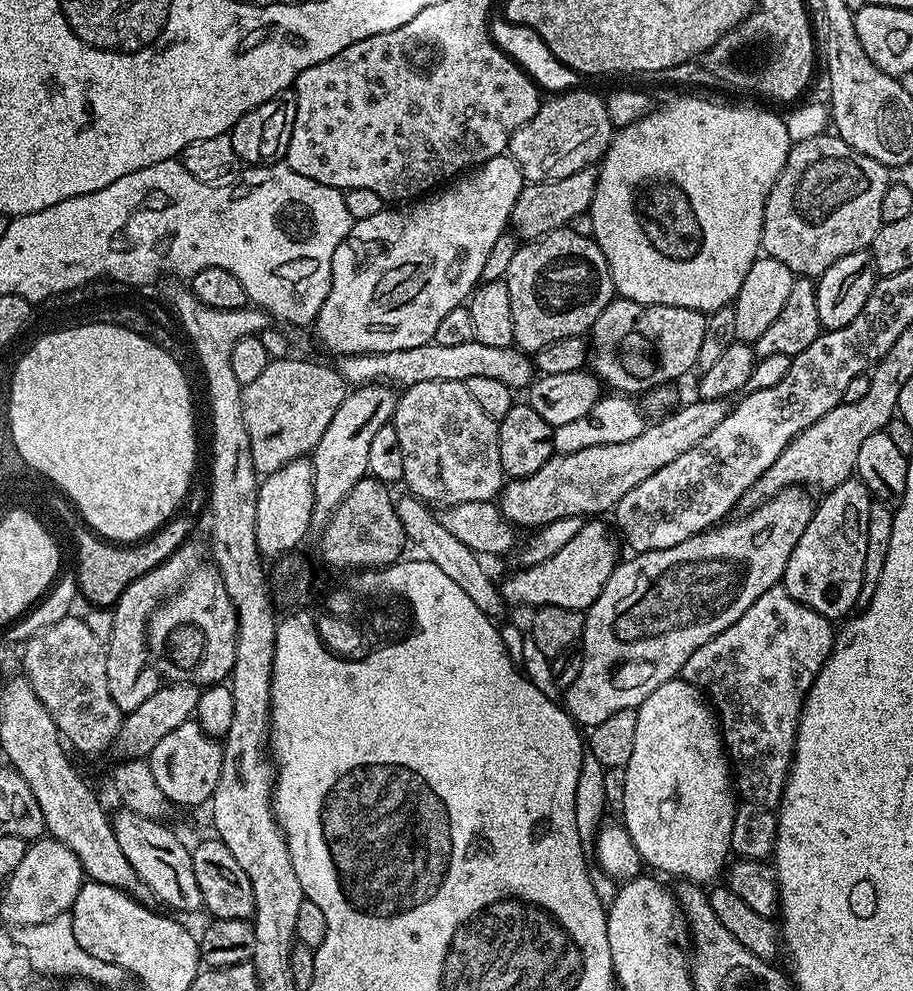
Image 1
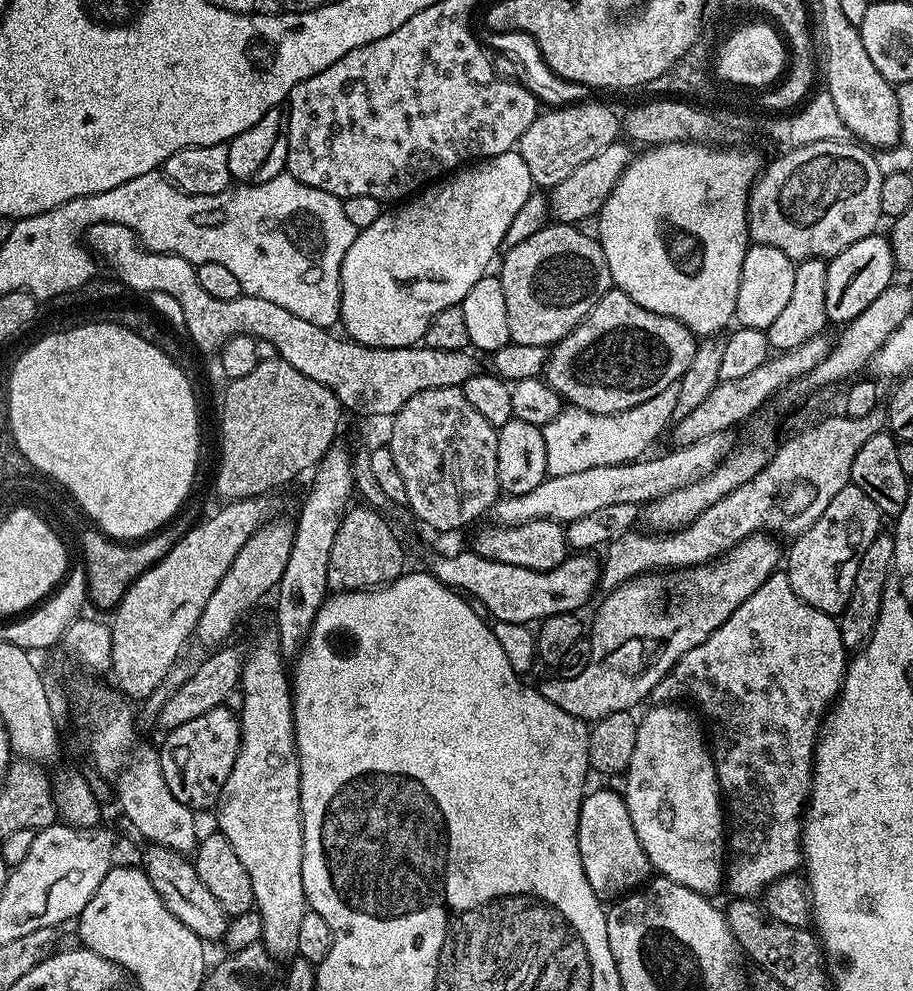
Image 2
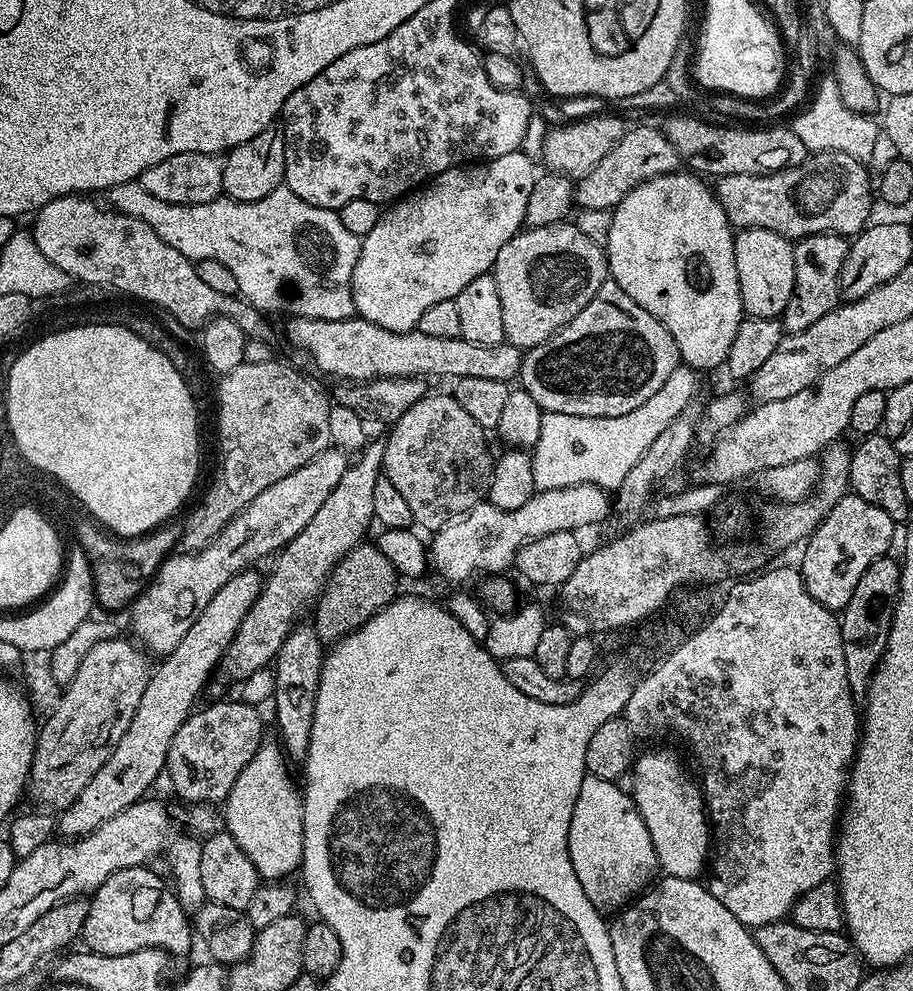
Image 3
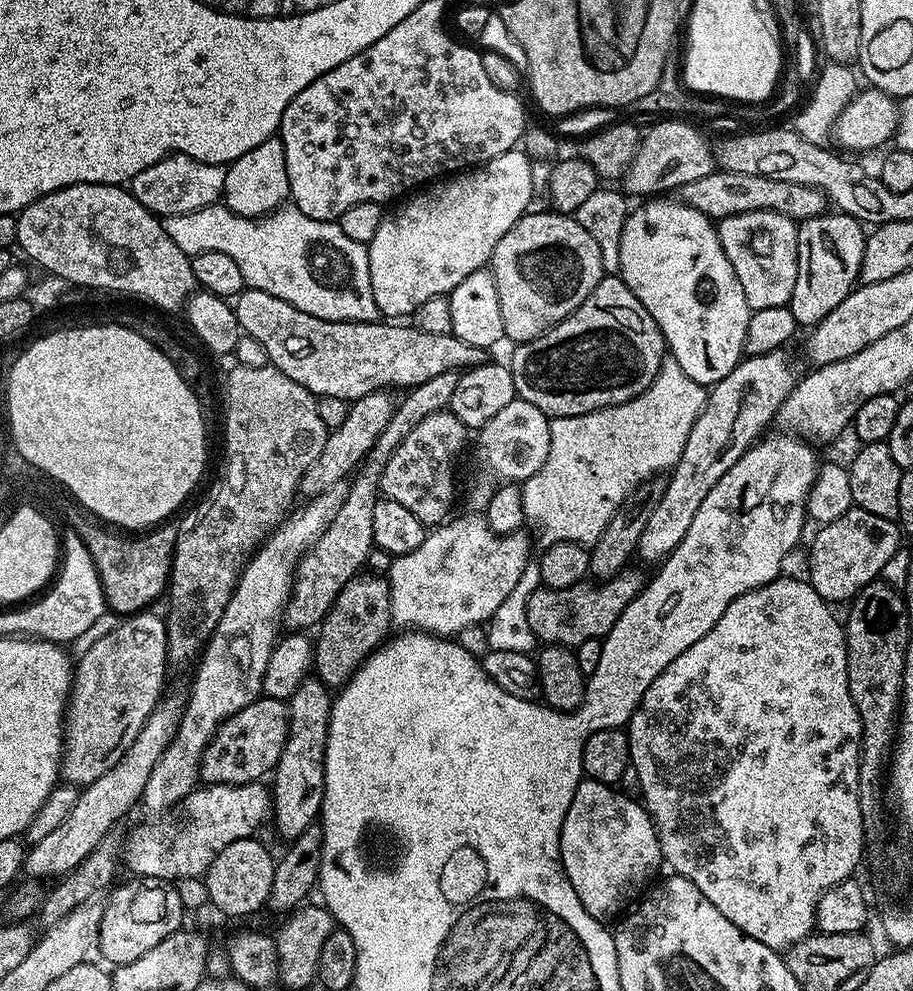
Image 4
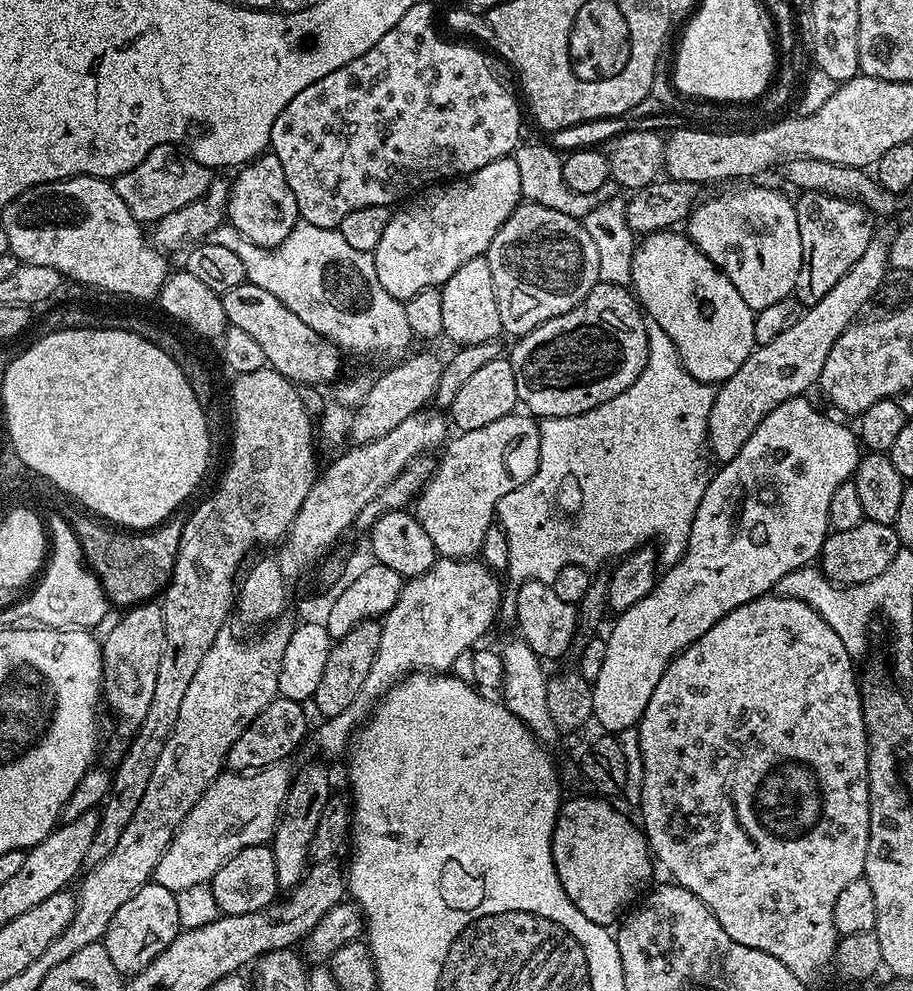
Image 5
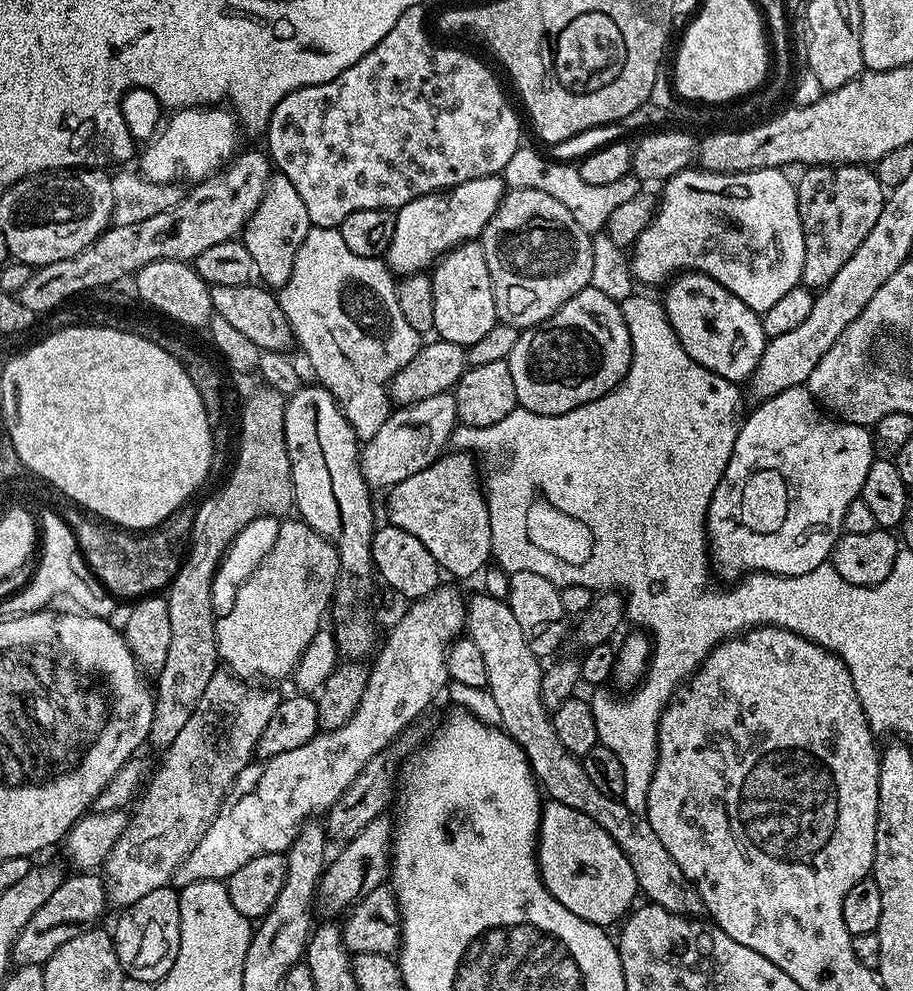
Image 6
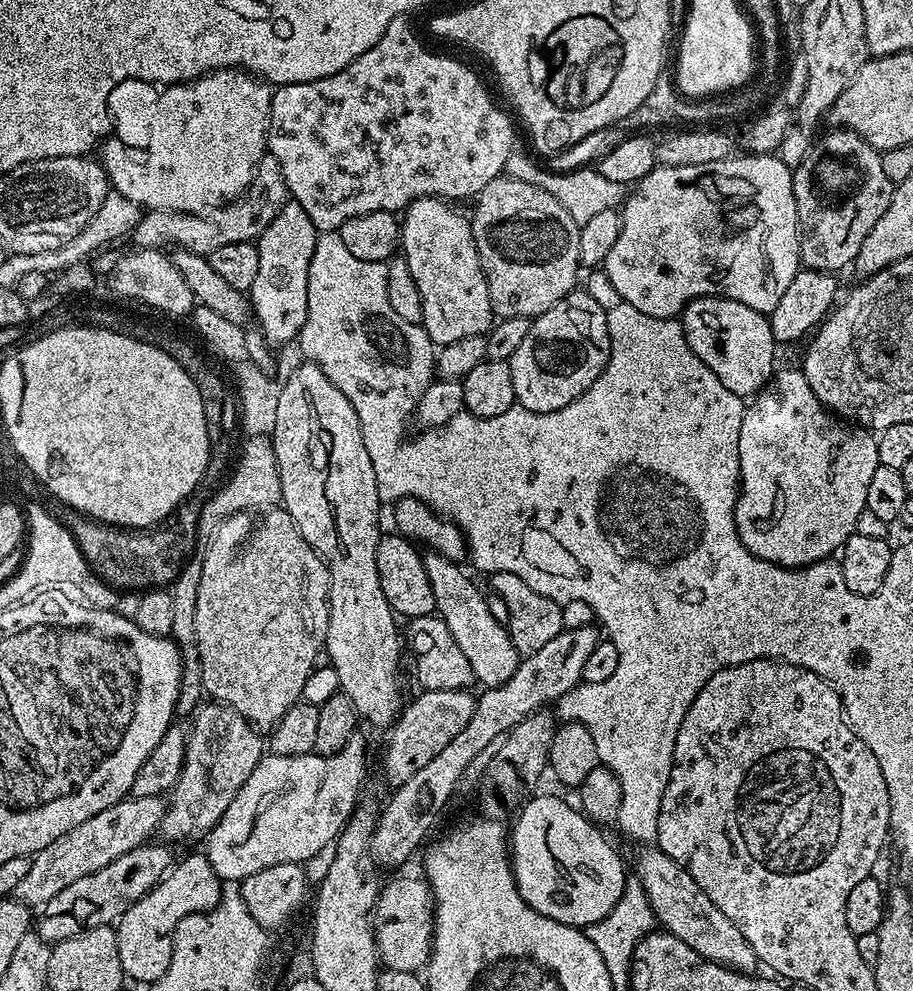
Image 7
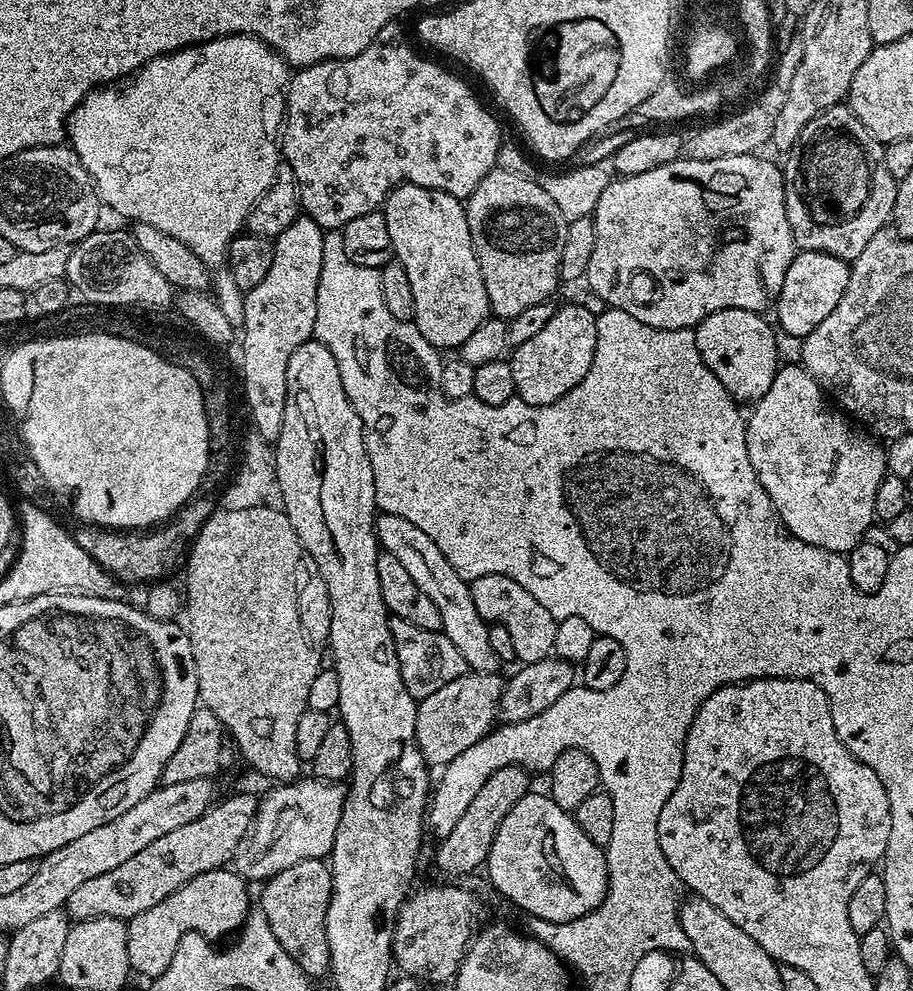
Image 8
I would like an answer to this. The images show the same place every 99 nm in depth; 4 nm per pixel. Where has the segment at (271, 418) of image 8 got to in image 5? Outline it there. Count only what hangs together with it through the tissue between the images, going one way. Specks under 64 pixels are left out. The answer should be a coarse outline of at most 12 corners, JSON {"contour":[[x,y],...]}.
{"contour":[[282,162],[243,165],[227,223],[277,248],[301,223]]}

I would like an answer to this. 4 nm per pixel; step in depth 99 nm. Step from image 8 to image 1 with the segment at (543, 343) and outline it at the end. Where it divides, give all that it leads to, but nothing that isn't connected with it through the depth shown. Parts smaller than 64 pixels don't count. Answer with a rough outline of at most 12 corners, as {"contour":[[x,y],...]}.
{"contour":[[614,298],[590,368],[620,394],[697,367],[708,317]]}

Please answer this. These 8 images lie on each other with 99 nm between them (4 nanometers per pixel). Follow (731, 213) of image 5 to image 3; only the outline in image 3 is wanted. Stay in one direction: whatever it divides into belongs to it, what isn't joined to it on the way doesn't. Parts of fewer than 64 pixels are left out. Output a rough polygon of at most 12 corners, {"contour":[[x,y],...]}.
{"contour":[[739,229],[742,306],[780,318],[794,290],[794,244]]}

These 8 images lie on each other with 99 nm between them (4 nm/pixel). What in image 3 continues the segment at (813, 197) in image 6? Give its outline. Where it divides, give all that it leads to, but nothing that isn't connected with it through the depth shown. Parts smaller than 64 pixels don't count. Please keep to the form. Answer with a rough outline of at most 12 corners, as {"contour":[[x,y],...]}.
{"contour":[[834,233],[794,244],[794,290],[782,317],[801,332],[842,300],[850,244]]}

